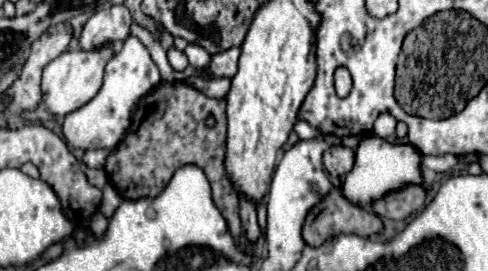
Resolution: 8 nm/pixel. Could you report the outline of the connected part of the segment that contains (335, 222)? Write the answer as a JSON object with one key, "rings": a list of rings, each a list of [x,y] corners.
{"rings":[[[334,187],[306,217],[306,223],[304,223],[304,229],[302,229],[302,237],[304,241],[310,245],[310,247],[320,247],[326,239],[334,237],[334,235],[340,235],[340,233],[354,233],[354,235],[360,235],[360,237],[372,237],[372,235],[378,235],[380,231],[384,229],[382,225],[382,219],[374,213],[374,211],[366,211],[366,209],[360,209],[358,205],[352,205],[338,187]]]}

